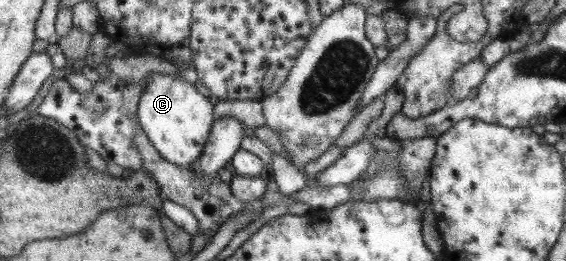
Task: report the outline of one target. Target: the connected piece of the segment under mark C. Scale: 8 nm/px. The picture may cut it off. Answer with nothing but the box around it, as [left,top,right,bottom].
[136,72,213,169]

